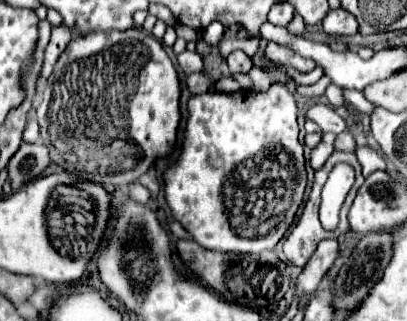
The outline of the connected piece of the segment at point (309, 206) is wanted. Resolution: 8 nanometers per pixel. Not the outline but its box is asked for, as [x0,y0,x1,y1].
[282,151,364,267]

